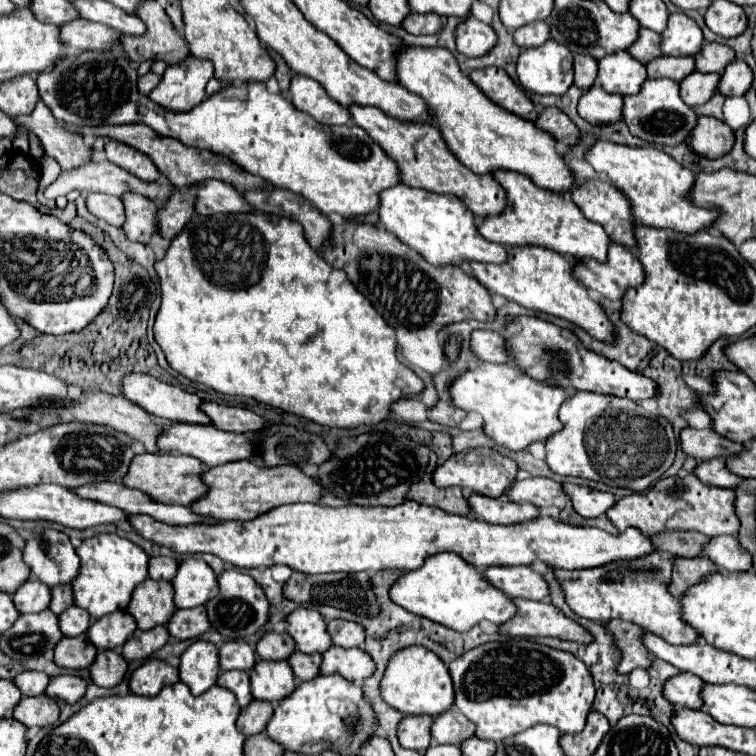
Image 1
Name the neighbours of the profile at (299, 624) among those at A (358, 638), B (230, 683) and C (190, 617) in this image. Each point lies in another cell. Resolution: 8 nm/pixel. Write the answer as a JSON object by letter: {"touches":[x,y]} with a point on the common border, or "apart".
{"A":{"touches":[329,633]},"B":"apart","C":"apart"}

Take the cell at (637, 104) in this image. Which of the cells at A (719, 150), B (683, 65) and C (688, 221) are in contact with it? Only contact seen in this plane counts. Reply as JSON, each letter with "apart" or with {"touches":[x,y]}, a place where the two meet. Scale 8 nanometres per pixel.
{"A":{"touches":[692,130]},"B":{"touches":[665,77]},"C":{"touches":[658,146]}}

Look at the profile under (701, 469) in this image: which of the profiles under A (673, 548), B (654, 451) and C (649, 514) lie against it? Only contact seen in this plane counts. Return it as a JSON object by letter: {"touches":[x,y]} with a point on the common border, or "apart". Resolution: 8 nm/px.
{"A":"apart","B":"apart","C":{"touches":[709,483]}}

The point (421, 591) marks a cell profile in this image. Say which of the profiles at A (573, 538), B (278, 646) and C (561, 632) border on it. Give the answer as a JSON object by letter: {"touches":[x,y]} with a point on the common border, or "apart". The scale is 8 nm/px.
{"A":{"touches":[445,552]},"B":"apart","C":{"touches":[513,615]}}

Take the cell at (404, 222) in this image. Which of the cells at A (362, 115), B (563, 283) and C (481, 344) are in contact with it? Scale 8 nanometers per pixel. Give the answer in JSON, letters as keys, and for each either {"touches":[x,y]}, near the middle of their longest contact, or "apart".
{"A":{"touches":[442,194]},"B":{"touches":[489,262]},"C":"apart"}

